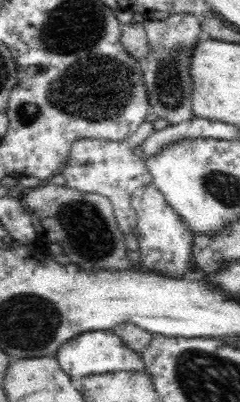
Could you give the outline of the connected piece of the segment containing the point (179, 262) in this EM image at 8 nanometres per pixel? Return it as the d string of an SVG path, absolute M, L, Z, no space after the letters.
M151 182L143 188L137 188L131 194L132 208L137 212L137 226L134 232L139 243L138 252L141 254L141 266L145 270L183 276L189 270L192 262L193 238L191 229L181 221L181 217L165 202L159 189Z

